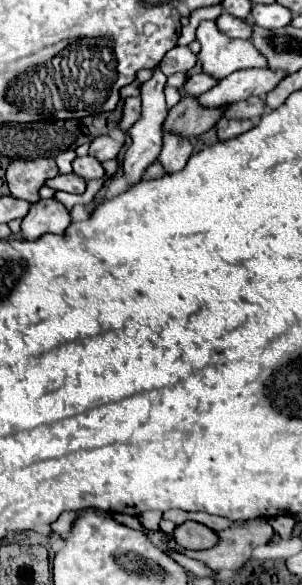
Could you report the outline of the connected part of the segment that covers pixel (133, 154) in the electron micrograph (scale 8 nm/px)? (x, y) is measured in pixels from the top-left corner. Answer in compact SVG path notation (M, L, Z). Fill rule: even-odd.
M155 68L155 70L153 70L153 76L151 76L147 82L141 84L143 118L137 120L137 122L131 126L129 134L131 134L131 138L133 138L133 144L129 146L129 150L125 152L125 158L123 158L123 174L125 174L125 178L127 178L127 182L129 182L131 186L137 184L137 182L141 182L143 172L147 170L147 166L151 166L151 164L157 160L159 150L161 150L161 146L163 146L163 142L161 142L161 140L163 140L161 126L163 126L163 122L165 122L165 118L167 118L167 106L165 106L165 94L163 94L165 80L167 80L167 76L165 76L159 68Z

